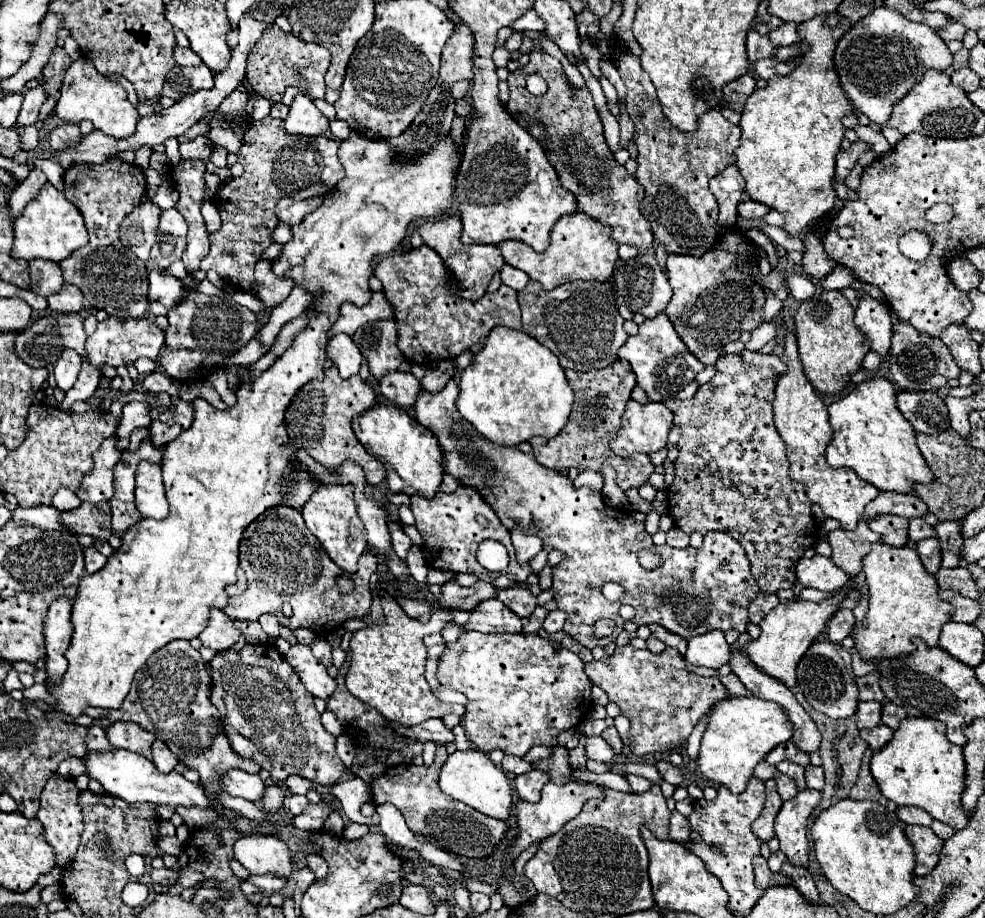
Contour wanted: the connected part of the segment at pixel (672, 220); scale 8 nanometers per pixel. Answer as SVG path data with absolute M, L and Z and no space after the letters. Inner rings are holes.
M619 50L617 70L627 86L625 104L635 124L633 136L639 148L639 168L635 176L647 194L641 202L641 212L649 220L653 236L663 242L667 252L703 256L717 240L715 224L719 214L719 204L707 184L715 174L735 164L735 148L739 146L741 130L725 120L719 108L713 108L699 116L695 132L683 132L665 118L649 74L641 68L639 56Z

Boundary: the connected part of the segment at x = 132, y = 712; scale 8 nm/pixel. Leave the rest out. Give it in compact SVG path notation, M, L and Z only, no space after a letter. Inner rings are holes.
M187 640L169 642L139 668L123 706L119 710L111 710L111 714L99 724L101 728L109 728L115 722L139 724L143 730L155 734L157 740L165 742L167 748L177 756L179 764L197 770L201 776L201 786L205 788L215 810L233 810L255 822L265 820L265 814L257 804L243 798L233 798L221 786L221 776L229 770L239 768L249 774L257 774L261 766L253 760L237 756L227 742L227 736L221 732L221 716L209 700L207 662L201 660L199 650L195 650Z

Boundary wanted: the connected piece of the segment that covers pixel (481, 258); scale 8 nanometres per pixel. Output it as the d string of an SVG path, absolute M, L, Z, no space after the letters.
M457 214L449 216L449 218L439 218L435 222L425 220L419 228L419 234L423 238L423 242L431 248L435 248L439 252L439 256L445 260L447 268L453 272L453 276L457 278L457 282L463 288L463 296L465 298L481 298L491 282L491 276L503 268L505 260L499 252L499 248L495 244L485 244L485 246L465 246L459 240L461 234L461 218Z

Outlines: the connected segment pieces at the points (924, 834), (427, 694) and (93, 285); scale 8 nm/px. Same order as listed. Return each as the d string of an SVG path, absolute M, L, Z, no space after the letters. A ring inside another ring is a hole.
M907 826L905 836L915 850L915 874L927 876L939 862L943 840L931 828L925 826Z
M381 598L381 604L383 604L383 612L387 616L385 620L385 626L369 626L369 628L363 628L363 630L357 630L351 638L351 666L349 666L349 672L345 676L345 684L347 684L347 690L359 698L361 702L373 706L375 710L379 710L385 720L389 722L399 722L401 726L415 726L415 724L421 724L423 720L429 720L429 718L443 718L445 714L459 714L463 716L465 714L465 706L461 704L445 704L441 702L437 696L433 696L433 692L429 690L427 682L425 682L425 660L427 660L427 650L425 650L425 644L423 644L423 638L431 632L439 632L453 616L451 612L435 612L431 614L429 622L419 622L419 620L413 620L409 618L403 608L397 604L397 600L393 598Z
M115 156L99 166L73 164L73 168L65 170L65 196L81 210L89 232L89 244L59 262L59 266L63 270L65 282L77 286L93 308L105 310L111 316L141 318L149 306L147 266L119 240L121 222L143 200L145 192L147 182L141 168ZM89 178L93 178L93 184L89 184Z

